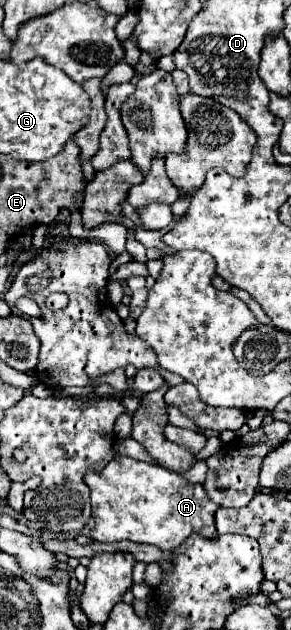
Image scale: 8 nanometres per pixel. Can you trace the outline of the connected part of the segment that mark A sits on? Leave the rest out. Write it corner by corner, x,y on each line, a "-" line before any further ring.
116,454
102,472
88,472
84,482
90,488
90,502
92,502
92,516
84,526
82,534
96,540
96,542
120,542
132,540
140,544
152,544
160,550
174,550
180,546
192,532
204,538
216,538
216,524
214,514
218,506
208,498
206,490
200,484
190,484
184,476
170,472
162,466
148,464
142,460
134,460
130,456

